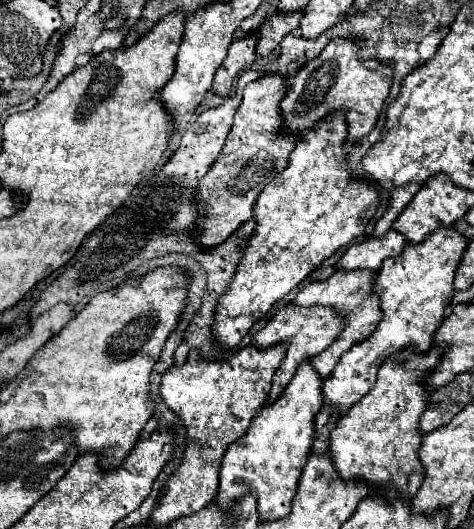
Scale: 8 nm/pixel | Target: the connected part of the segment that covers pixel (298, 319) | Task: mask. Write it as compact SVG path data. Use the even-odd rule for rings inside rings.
M287 304L281 310L277 310L277 314L253 336L251 344L259 350L275 346L279 342L289 344L285 358L273 376L273 388L267 398L267 404L275 402L283 394L285 386L293 378L299 364L303 364L305 360L315 356L315 352L323 352L323 348L327 348L327 344L331 344L331 340L335 340L335 336L339 336L339 328L343 328L343 322L337 316L333 316L333 312L335 312L333 308L291 308L291 304Z

